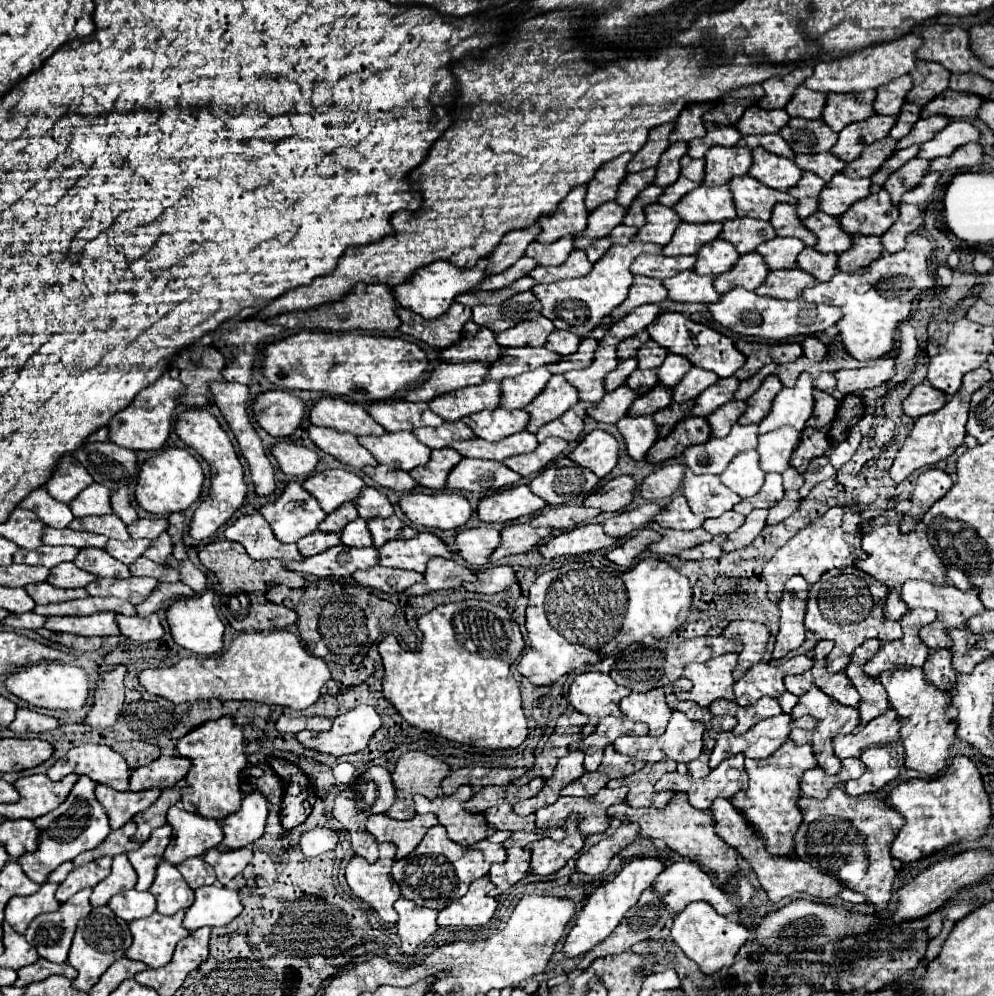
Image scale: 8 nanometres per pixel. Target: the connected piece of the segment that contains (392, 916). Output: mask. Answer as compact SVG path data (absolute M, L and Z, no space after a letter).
M382 843L380 857L376 863L368 863L364 857L352 857L346 865L346 881L352 895L366 901L376 913L390 923L396 923L398 915L394 911L394 901L400 897L398 885L390 877L390 867L394 863L394 845Z

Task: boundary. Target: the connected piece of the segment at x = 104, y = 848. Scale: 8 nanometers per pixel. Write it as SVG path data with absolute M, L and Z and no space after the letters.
M128 821L124 827L112 831L106 841L102 841L96 849L90 849L90 851L84 851L80 853L76 859L74 859L74 865L80 867L80 865L86 865L98 857L104 857L104 855L120 855L120 853L128 853L128 851L134 851L140 847L140 843L136 843L132 839L132 835L136 833L136 823L134 821Z

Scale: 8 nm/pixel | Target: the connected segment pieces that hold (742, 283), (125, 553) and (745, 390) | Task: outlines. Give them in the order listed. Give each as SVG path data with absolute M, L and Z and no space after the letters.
M748 253L740 257L734 269L730 269L724 275L718 275L714 287L718 289L718 293L726 293L734 287L744 287L748 291L754 291L758 289L758 285L762 285L762 281L766 281L768 273L770 269L766 267L764 259L758 253Z
M110 539L106 543L106 551L116 557L118 561L126 563L126 565L132 565L138 557L144 555L144 551L150 547L152 543L146 541L146 539L130 539L130 541L116 541L116 539Z
M770 363L770 365L764 365L754 377L750 377L750 379L746 379L746 381L742 381L742 385L738 387L738 393L734 393L734 397L736 399L742 399L742 401L746 401L752 393L756 393L756 389L758 389L758 385L762 385L762 381L768 377L768 375L772 375L774 373L774 369L776 369L776 365L774 363Z

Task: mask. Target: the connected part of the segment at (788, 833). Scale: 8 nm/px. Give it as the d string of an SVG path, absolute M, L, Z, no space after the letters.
M786 741L776 753L762 761L746 759L746 773L750 777L750 785L746 791L740 791L730 803L744 811L748 823L760 833L766 849L772 855L788 855L794 849L794 833L802 821L802 813L796 809L796 799L800 797L800 777L806 769L816 767L814 753L810 745L796 745L794 741Z

